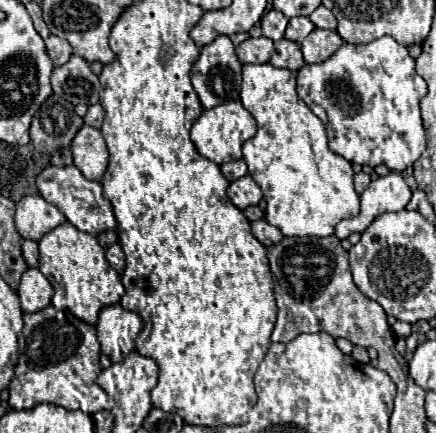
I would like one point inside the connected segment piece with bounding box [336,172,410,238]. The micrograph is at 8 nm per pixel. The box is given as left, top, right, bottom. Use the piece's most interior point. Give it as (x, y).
(389, 193)

